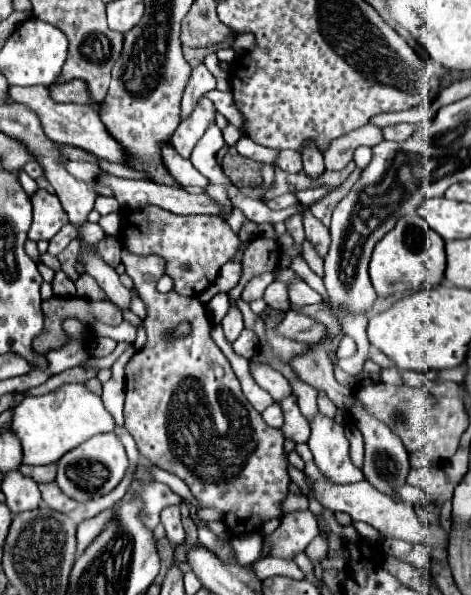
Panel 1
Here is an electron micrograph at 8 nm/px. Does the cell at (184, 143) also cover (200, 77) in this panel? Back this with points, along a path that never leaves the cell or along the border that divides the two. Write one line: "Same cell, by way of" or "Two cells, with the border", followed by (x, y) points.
Two cells, with the border (180, 122), (183, 122), (185, 119), (187, 119), (187, 117), (192, 113), (192, 110), (195, 110), (195, 107), (197, 107), (199, 99), (205, 97)

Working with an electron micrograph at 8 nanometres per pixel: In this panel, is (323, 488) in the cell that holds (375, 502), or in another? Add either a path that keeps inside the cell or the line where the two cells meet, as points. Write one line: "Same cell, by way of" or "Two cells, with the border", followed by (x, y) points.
Same cell, by way of (349, 497)

